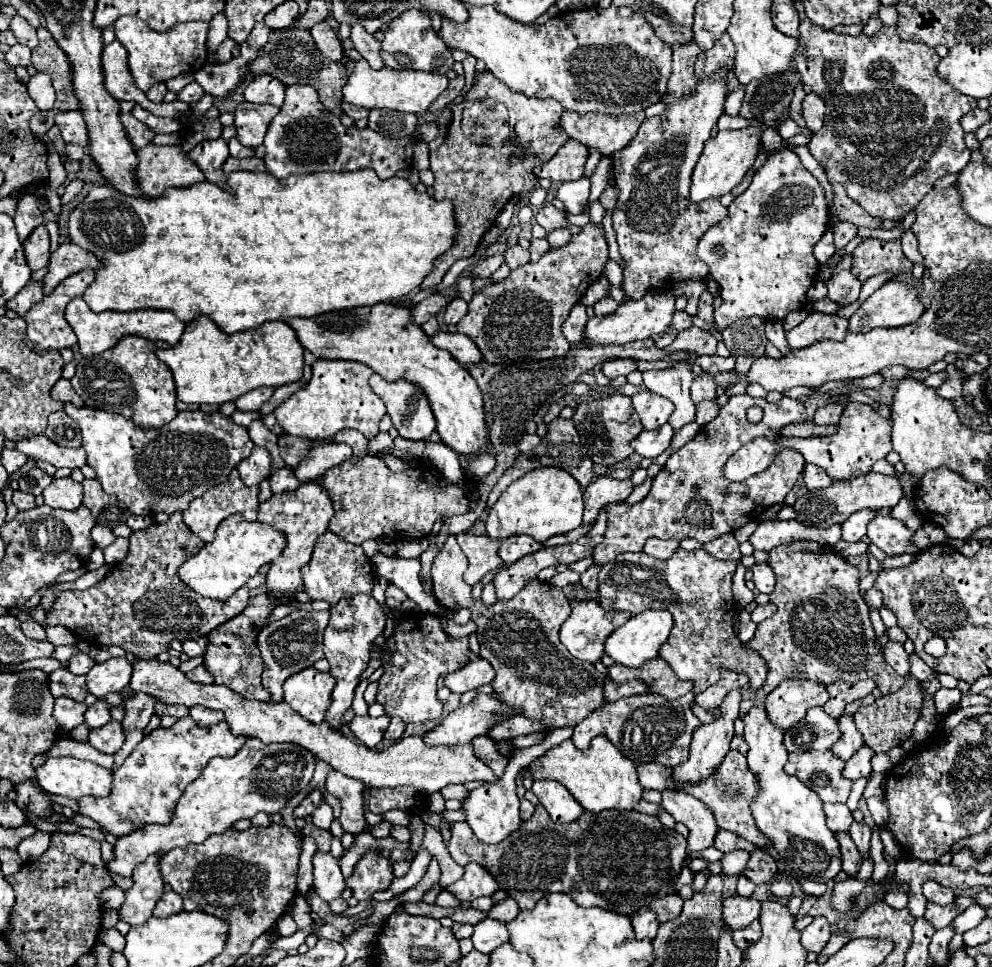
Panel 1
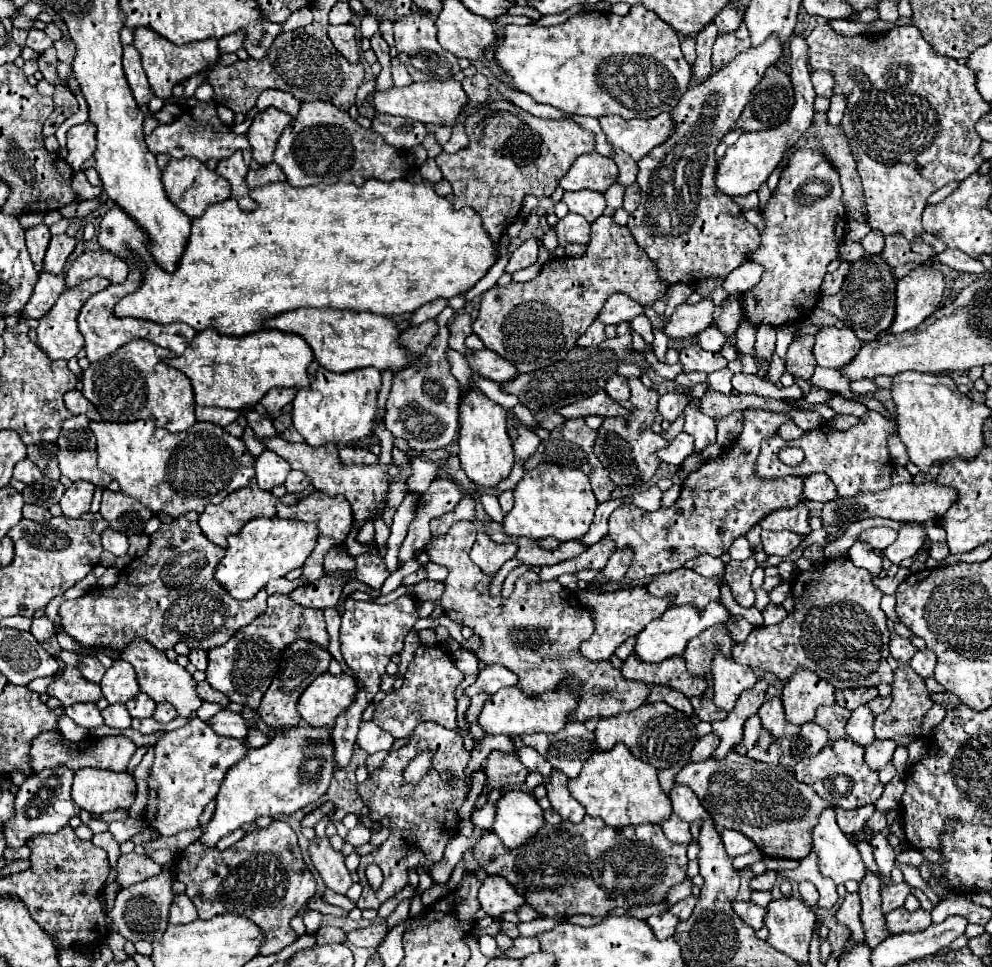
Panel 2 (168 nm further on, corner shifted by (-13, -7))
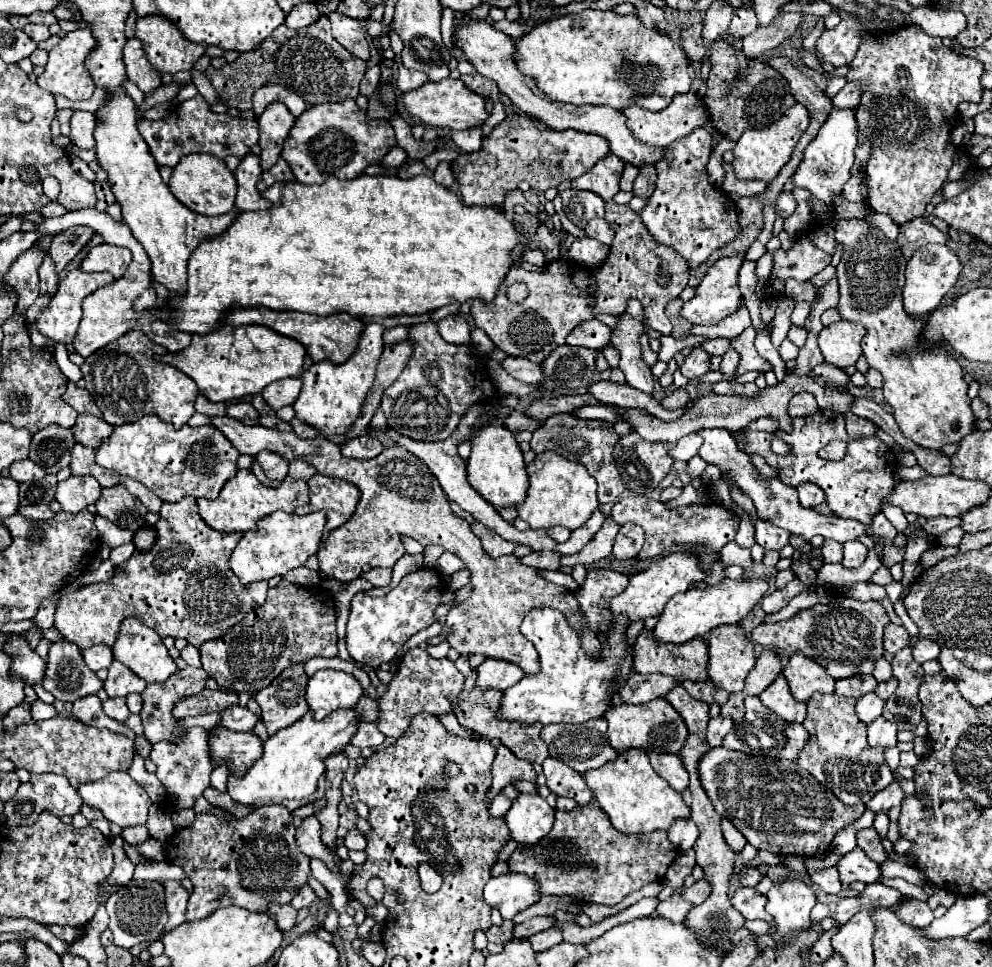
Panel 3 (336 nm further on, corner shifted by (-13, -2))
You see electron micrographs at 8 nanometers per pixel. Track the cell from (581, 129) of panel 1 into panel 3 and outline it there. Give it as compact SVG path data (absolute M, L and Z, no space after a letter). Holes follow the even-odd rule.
M694 92L674 96L672 104L660 112L650 112L650 110L644 110L638 106L630 106L630 108L624 108L622 114L626 116L628 130L634 134L634 138L638 142L648 144L648 146L660 146L660 148L670 146L674 140L678 140L682 136L688 136L688 132L692 132L698 126L704 126L704 122L706 122L704 106Z

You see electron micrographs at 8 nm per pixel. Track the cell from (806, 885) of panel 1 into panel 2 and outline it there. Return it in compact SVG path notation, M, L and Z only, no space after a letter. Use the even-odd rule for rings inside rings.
M722 829L722 841L724 841L724 847L726 847L726 853L730 857L738 857L742 853L748 853L752 849L756 849L756 845L744 835L744 833L738 833L738 831L730 831L730 829Z

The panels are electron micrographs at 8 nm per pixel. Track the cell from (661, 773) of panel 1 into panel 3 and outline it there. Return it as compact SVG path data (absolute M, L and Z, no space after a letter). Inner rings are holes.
M718 746L700 758L698 776L706 796L722 818L728 818L754 848L780 856L792 854L804 858L824 854L834 834L866 810L862 802L854 806L842 804L810 772L798 770L796 762L764 754L744 754ZM808 818L814 818L818 826L812 820L808 824Z

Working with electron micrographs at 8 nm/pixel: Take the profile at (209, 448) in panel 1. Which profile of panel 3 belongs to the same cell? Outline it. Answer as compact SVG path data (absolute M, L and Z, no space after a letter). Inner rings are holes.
M148 414L132 424L116 426L114 432L102 440L96 452L94 448L74 444L70 470L74 476L90 474L98 478L102 488L116 486L118 474L126 474L142 482L164 502L178 502L184 496L218 498L222 486L238 472L236 468L238 456L240 454L236 452L236 448L230 444L230 440L226 440L226 436L218 428L212 426L192 428L186 424L180 430L175 430L172 424L164 422L156 414Z

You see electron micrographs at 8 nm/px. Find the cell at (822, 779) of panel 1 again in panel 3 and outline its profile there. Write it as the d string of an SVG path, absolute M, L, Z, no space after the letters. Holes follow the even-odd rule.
M816 692L808 700L808 716L804 728L810 732L806 748L798 756L798 766L808 770L822 786L832 790L844 804L868 802L876 792L894 782L894 774L884 764L884 750L868 746L866 726L854 714L856 700L838 694Z

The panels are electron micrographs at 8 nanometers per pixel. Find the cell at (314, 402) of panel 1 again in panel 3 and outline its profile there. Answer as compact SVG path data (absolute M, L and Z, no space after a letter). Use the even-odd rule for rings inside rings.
M368 324L362 332L358 350L354 352L354 356L344 362L334 366L332 362L316 362L312 364L308 370L304 370L302 374L302 392L298 396L298 400L294 402L294 410L296 410L296 418L306 422L308 426L320 430L322 436L334 436L334 434L346 434L352 424L356 422L356 418L360 416L362 404L366 400L368 390L374 384L376 378L376 366L382 354L382 332L386 328L382 324Z

